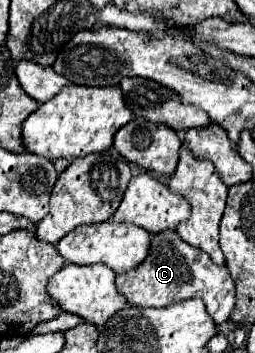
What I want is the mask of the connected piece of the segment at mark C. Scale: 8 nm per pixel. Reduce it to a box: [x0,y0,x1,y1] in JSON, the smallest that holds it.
[115,230,235,324]

